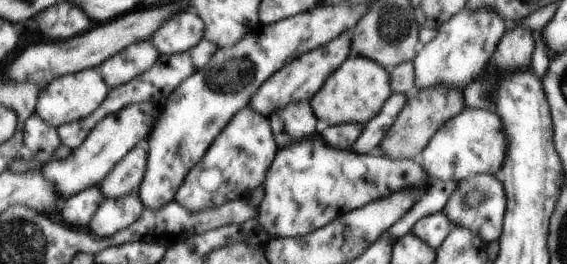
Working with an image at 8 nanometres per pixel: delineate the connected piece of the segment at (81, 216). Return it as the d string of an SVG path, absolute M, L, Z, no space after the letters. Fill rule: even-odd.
M92 186L70 196L58 208L61 222L67 226L85 230L95 211L101 206L103 196L98 186Z

